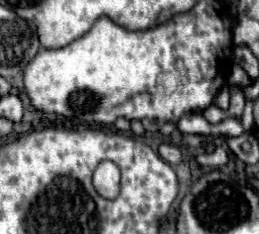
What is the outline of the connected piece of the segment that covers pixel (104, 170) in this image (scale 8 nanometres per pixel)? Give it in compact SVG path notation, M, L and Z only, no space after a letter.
M102 161L94 171L94 189L106 197L116 199L120 193L120 169L112 161Z

